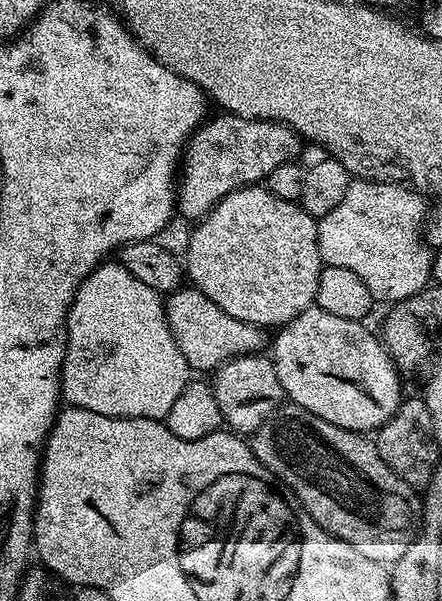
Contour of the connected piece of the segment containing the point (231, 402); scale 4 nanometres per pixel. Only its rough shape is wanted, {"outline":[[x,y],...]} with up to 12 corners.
{"outline":[[264,353],[240,355],[210,382],[224,423],[259,429],[286,399]]}

